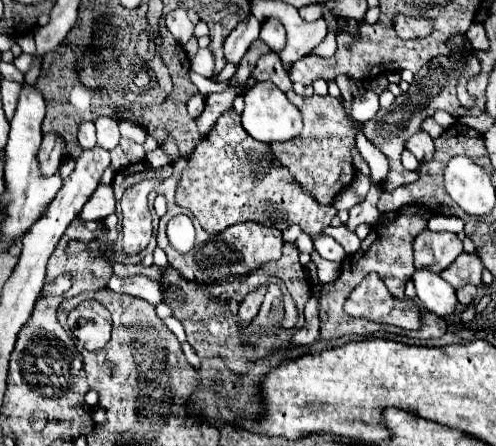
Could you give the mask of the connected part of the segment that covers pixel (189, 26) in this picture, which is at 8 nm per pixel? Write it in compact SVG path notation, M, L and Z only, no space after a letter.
M183 7L173 9L173 11L165 17L165 23L167 23L167 29L171 31L171 35L173 35L181 45L185 45L185 43L191 39L193 29L195 29L195 25L191 23L191 19L187 17L187 11L185 11Z

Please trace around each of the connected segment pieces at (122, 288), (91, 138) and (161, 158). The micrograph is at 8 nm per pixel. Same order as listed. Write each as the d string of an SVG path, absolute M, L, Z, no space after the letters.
M113 275L107 285L111 291L119 294L133 295L139 299L145 299L153 305L161 303L161 289L159 283L145 276L132 276L121 278Z
M87 121L87 123L79 125L77 139L79 139L79 143L81 143L83 149L95 147L95 125L93 125L93 121Z
M155 149L155 151L145 153L145 159L147 159L147 163L149 163L153 169L159 169L159 167L165 167L165 165L171 163L171 159L169 159L161 149Z

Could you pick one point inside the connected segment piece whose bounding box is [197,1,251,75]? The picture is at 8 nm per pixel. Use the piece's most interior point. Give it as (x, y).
(221, 19)

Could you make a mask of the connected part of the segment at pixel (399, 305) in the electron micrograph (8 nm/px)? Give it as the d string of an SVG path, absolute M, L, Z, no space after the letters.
M369 273L349 295L345 311L351 317L363 317L375 323L419 329L419 305L413 299L393 297L379 275Z

